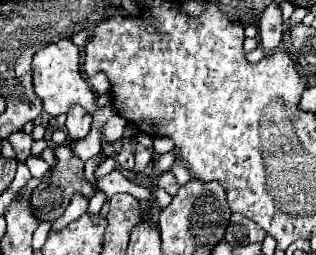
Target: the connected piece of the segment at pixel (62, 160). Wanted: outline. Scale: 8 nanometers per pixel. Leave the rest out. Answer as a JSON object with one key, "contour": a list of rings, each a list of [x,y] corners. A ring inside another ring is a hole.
{"contour":[[[68,145],[56,147],[58,165],[52,169],[54,175],[44,179],[34,191],[32,201],[40,203],[36,207],[36,217],[46,221],[56,221],[68,207],[74,193],[82,193],[88,199],[94,195],[92,185],[84,179],[84,161],[74,157]]]}

